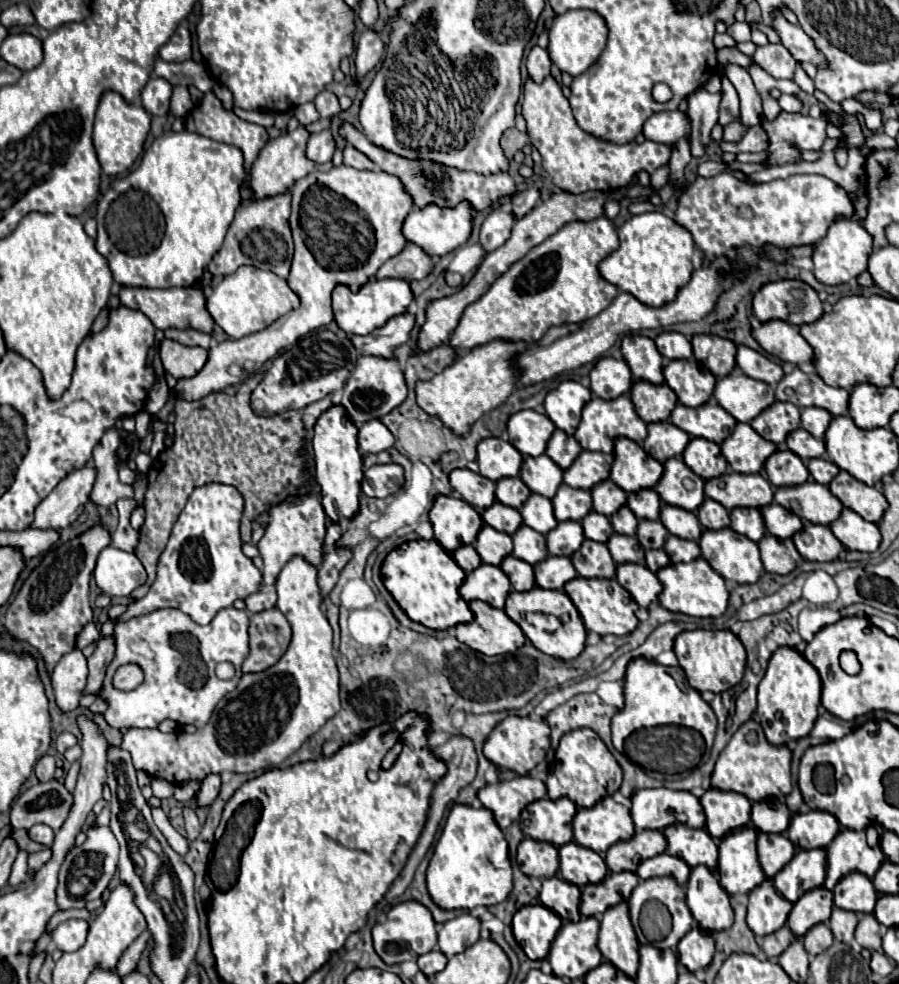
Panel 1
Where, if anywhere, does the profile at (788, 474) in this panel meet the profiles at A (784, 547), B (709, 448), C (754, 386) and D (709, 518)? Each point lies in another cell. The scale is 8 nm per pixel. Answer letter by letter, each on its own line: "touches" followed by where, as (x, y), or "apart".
A: apart
B: apart
C: apart
D: apart

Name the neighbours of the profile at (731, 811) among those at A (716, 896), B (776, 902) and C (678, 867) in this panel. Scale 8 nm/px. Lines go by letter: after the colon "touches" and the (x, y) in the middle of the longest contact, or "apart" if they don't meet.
A: apart
B: apart
C: apart

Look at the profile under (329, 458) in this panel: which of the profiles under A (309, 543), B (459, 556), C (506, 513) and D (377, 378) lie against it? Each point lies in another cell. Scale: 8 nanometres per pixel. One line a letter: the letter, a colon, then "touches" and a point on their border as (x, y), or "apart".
A: touches (322, 507)
B: apart
C: apart
D: touches (349, 415)

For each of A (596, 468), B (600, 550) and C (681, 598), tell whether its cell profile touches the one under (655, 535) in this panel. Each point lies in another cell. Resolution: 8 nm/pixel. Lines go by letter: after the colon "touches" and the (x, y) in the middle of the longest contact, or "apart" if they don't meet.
A: apart
B: apart
C: apart

